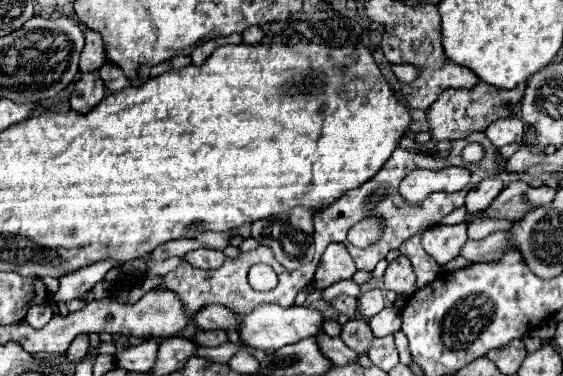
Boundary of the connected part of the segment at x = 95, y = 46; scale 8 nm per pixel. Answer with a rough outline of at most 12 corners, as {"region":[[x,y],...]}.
{"region":[[85,30],[79,70],[93,72],[105,64],[101,36]]}

